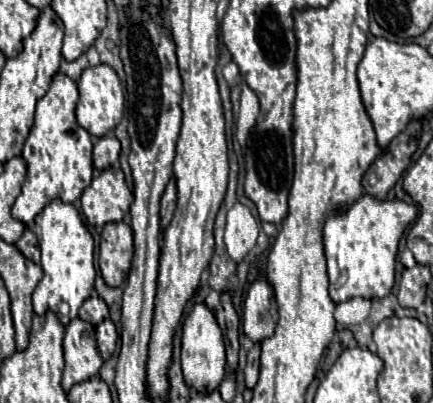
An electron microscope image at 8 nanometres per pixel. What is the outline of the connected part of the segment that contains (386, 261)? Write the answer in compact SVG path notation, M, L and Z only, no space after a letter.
M369 193L353 201L345 211L333 211L323 229L329 295L335 303L351 297L381 299L393 287L397 245L405 229L417 217L417 207L401 199L377 199Z

